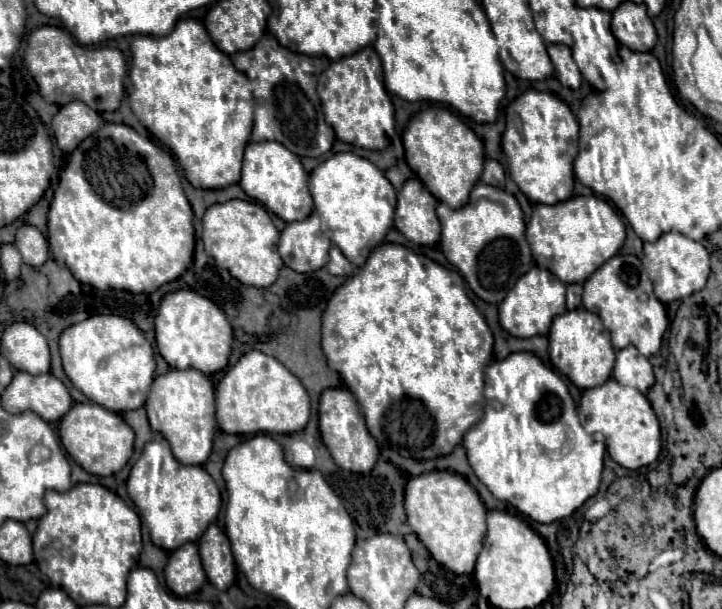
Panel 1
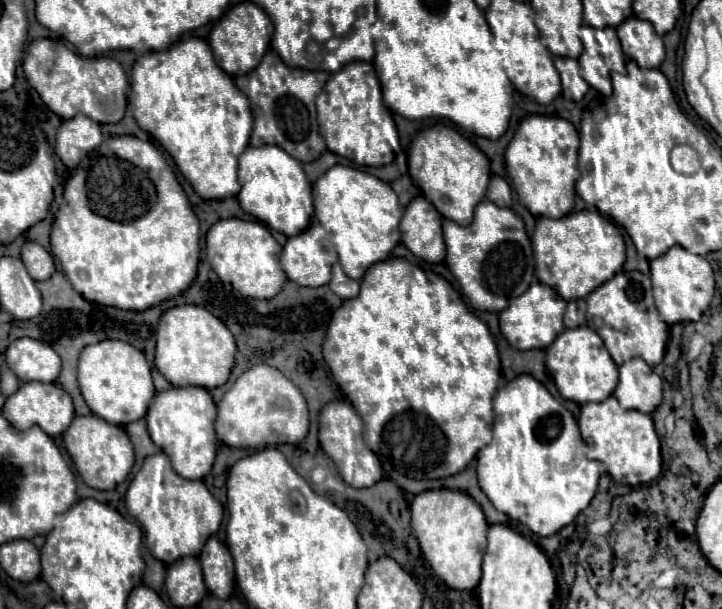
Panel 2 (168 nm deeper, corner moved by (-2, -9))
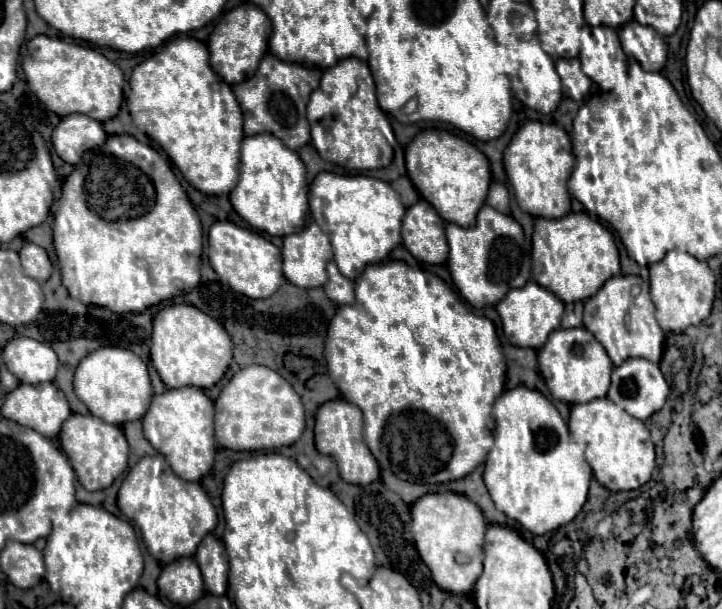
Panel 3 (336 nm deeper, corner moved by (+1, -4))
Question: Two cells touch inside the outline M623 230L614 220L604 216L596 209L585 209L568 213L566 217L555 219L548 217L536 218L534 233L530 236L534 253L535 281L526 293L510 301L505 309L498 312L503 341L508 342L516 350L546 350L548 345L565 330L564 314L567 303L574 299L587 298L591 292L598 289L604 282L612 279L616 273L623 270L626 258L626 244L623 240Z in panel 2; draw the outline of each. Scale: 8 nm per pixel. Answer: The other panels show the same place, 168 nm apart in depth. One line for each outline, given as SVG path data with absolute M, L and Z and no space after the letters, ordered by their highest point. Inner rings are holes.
M586 208L559 219L536 218L536 227L530 236L535 281L551 287L567 302L587 298L623 270L626 261L626 244L623 239L623 230L618 224L596 209Z
M534 281L526 293L522 293L516 299L510 301L510 304L505 309L498 312L500 329L498 333L503 333L505 337L502 337L503 341L508 342L512 349L516 350L546 350L548 345L558 337L559 334L565 330L564 326L564 314L567 307L567 301L563 297L559 296L557 292L543 283Z

